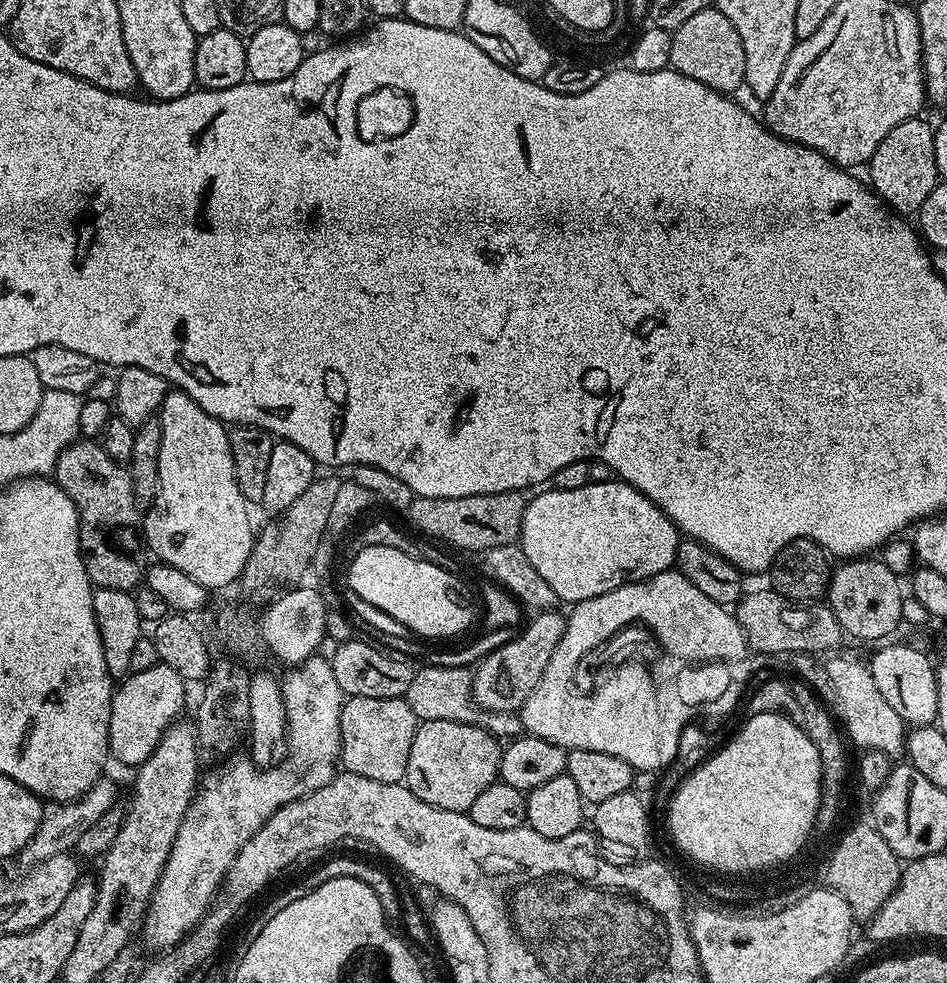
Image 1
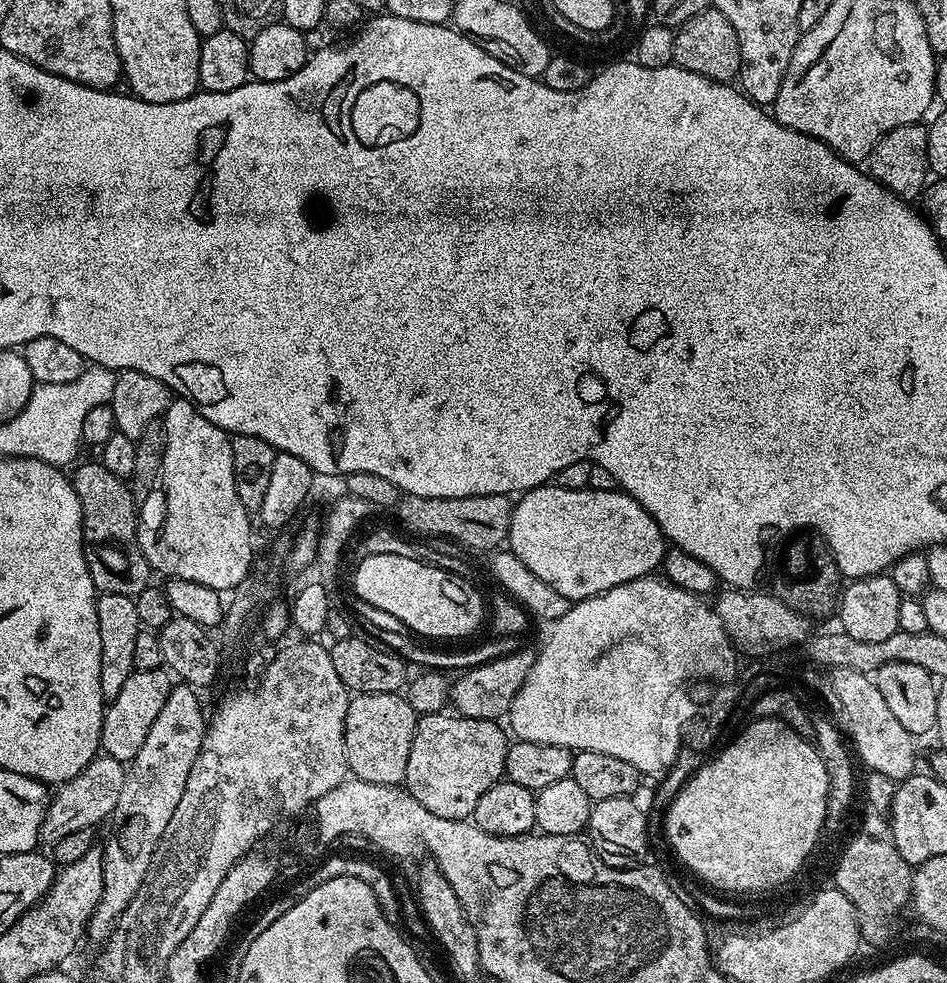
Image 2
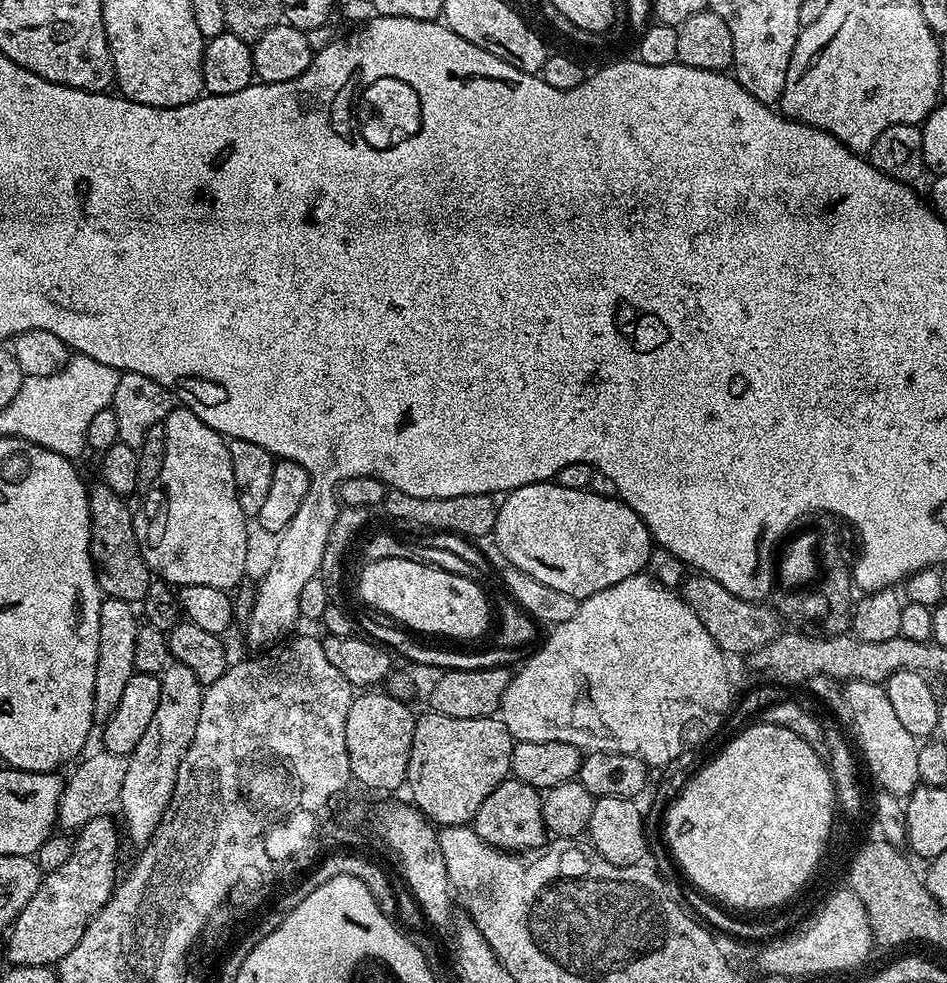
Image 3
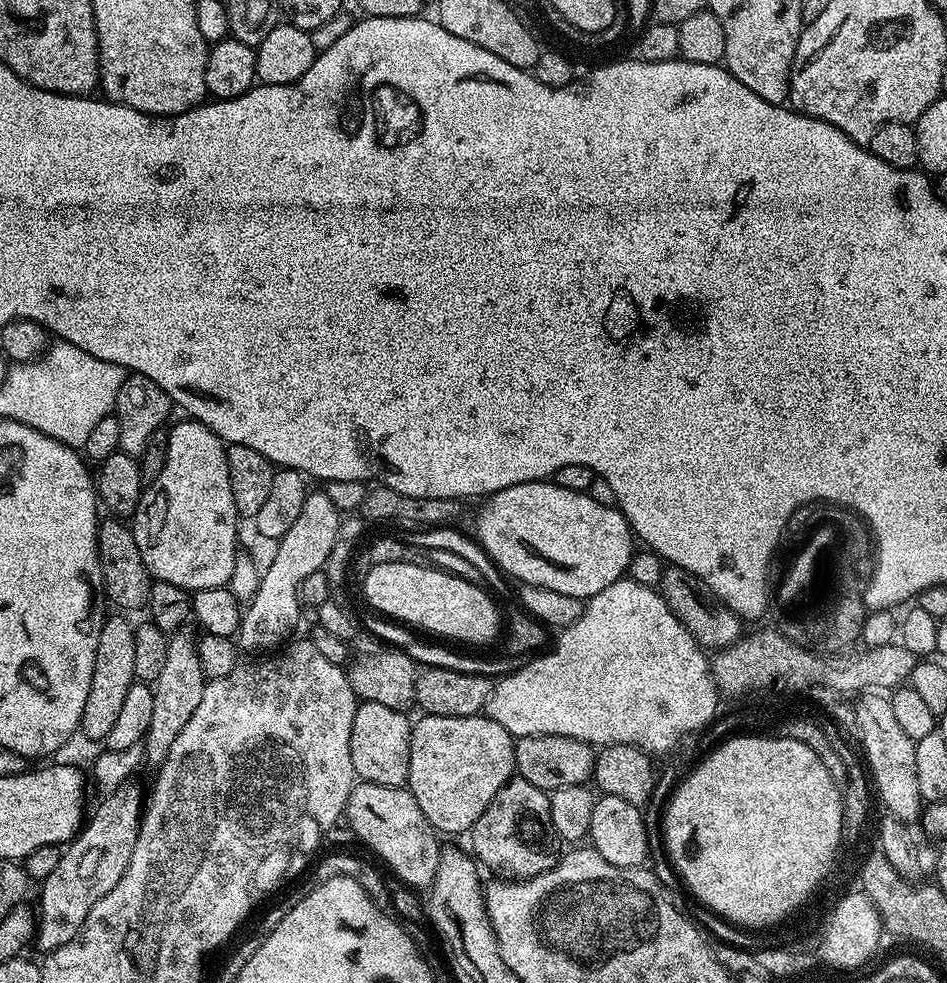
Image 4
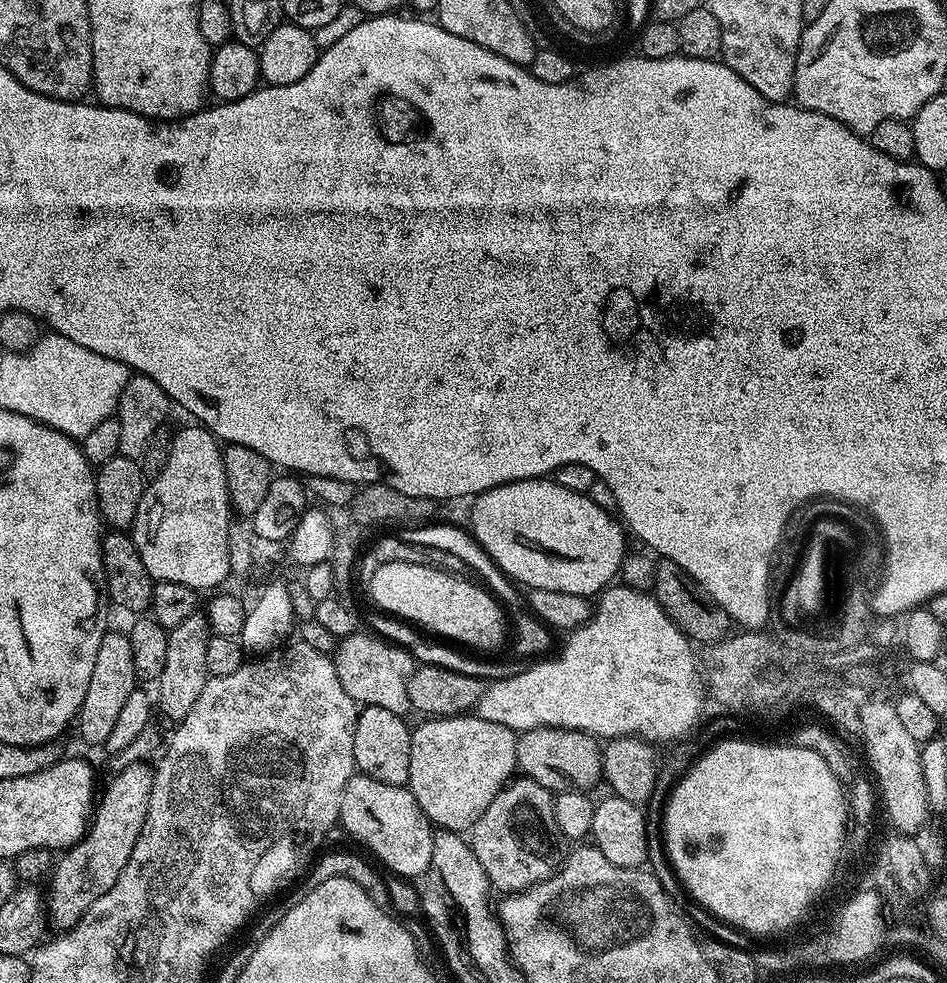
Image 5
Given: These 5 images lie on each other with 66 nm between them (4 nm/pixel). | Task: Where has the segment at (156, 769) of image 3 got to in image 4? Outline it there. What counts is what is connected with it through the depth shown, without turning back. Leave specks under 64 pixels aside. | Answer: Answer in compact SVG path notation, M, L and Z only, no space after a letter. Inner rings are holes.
M188 630L173 632L168 637L166 667L154 681L154 718L150 718L148 734L142 741L147 763L150 762L153 766L163 764L170 746L174 746L174 738L178 738L182 726L190 722L194 710L198 710L198 702L202 702L206 677L202 662L198 662L196 642L197 637L191 636Z

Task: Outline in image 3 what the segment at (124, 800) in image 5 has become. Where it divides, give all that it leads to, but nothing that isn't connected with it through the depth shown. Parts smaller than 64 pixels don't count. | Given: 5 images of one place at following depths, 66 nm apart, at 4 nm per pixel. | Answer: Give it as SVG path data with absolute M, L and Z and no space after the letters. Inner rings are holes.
M106 815L86 822L86 826L75 833L70 862L41 875L34 898L26 902L7 933L9 965L56 966L82 942L86 926L100 913L102 906L106 906L118 883L116 855L120 852L122 832L112 819Z

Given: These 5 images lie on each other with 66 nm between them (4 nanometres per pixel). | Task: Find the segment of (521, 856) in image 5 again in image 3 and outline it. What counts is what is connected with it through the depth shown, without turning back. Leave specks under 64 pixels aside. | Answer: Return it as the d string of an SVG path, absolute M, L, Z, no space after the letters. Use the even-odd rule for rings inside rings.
M515 778L503 780L490 794L490 798L482 802L474 827L478 838L482 838L484 844L491 844L494 848L513 854L527 853L527 848L543 849L544 839L549 839L550 836L542 818L541 793L534 786Z

